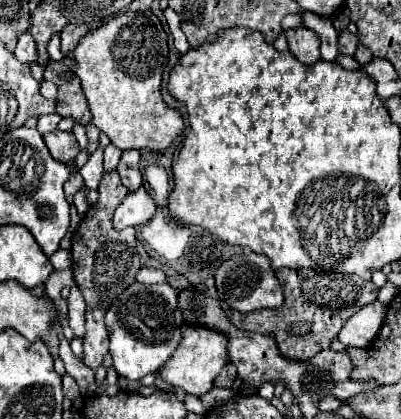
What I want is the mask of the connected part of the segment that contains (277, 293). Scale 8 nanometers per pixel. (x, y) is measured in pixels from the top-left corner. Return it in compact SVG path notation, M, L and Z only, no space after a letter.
M245 250L239 256L223 262L215 274L215 286L223 302L239 312L253 312L259 308L279 308L283 304L283 288L271 268L271 260L265 254Z

